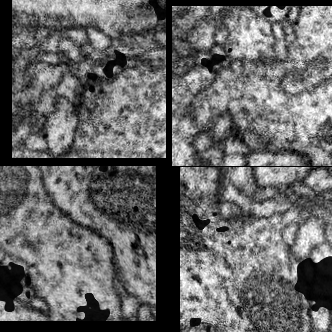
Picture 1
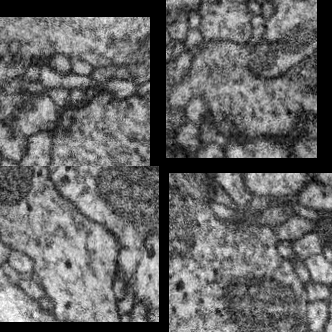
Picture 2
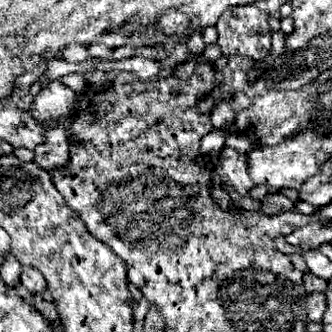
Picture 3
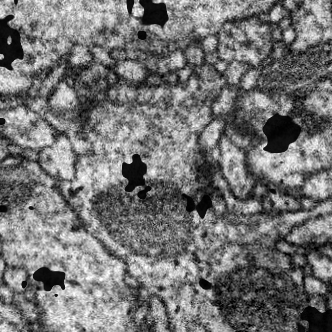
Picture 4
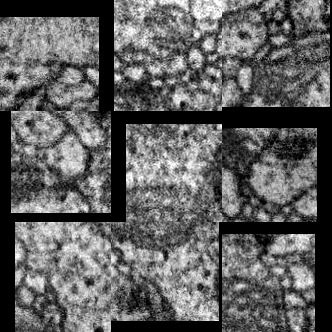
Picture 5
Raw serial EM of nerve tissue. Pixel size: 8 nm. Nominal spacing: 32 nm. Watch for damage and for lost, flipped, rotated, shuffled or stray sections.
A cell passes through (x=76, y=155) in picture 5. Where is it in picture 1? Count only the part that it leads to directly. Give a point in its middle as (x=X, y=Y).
(x=61, y=126)

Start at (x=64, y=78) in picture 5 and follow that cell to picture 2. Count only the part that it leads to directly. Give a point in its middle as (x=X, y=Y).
(x=60, y=64)

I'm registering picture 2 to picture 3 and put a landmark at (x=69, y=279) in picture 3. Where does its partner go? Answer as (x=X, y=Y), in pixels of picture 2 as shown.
(x=55, y=261)

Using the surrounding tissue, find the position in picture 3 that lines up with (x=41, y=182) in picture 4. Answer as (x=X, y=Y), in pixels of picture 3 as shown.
(x=39, y=182)

